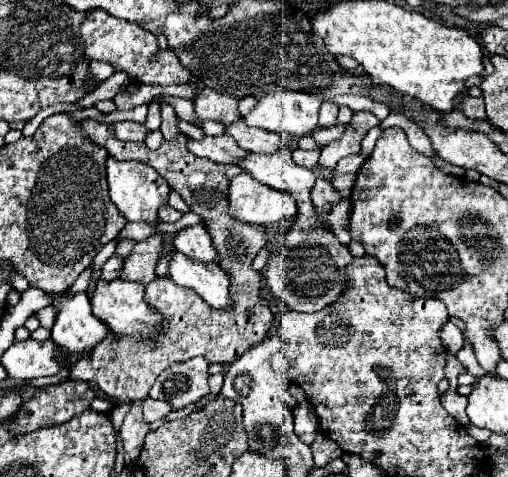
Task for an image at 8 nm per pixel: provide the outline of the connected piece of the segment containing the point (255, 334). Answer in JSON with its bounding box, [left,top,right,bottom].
[69,119,273,403]

